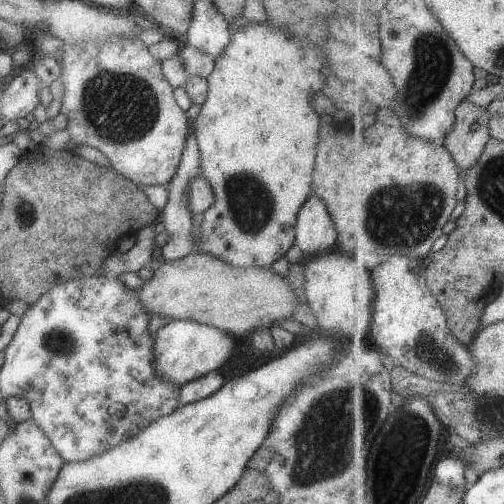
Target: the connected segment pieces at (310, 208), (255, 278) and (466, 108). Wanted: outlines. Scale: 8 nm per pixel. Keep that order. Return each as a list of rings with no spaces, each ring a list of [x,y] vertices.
[[[309,196],[298,211],[295,243],[308,256],[333,250],[337,242],[337,228],[326,203],[318,196]]]
[[[194,251],[175,261],[156,261],[154,276],[138,290],[146,310],[152,315],[161,314],[166,318],[192,319],[199,323],[214,325],[243,339],[249,332],[261,328],[278,327],[282,320],[291,319],[296,313],[299,296],[287,277],[279,275],[270,267],[237,267],[213,254]]]
[[[464,101],[458,107],[457,123],[445,145],[452,151],[460,168],[466,172],[480,160],[493,137],[492,114],[488,108],[468,101]]]

